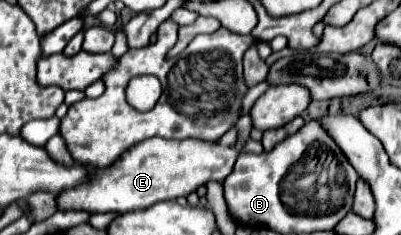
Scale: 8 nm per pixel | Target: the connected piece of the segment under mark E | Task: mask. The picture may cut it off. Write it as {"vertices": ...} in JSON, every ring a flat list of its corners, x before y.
{"vertices":[[153,138,137,144,105,170,95,170,95,176,89,184,71,188,57,196,59,210,87,210,87,212,133,212,145,210,155,202,175,200,179,196,189,196,197,192,199,186,207,186,207,182,223,182,235,162,237,148,223,146,219,142,185,138,185,140,165,140]]}

